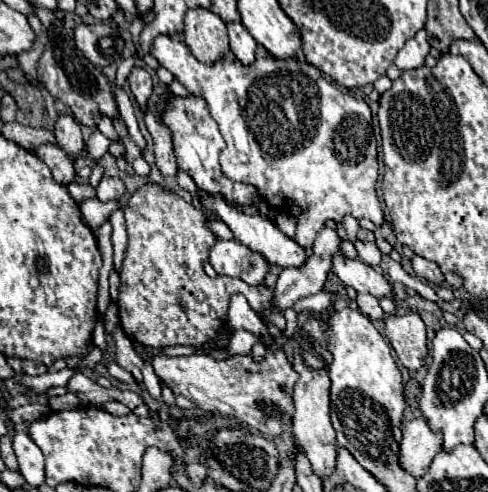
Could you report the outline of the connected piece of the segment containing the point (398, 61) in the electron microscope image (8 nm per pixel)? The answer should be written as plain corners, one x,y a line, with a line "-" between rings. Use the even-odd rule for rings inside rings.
419,31
413,39
409,39
403,49
395,57
395,65
401,71
407,69
417,69
425,65
425,57
429,55
429,41
425,37
425,31

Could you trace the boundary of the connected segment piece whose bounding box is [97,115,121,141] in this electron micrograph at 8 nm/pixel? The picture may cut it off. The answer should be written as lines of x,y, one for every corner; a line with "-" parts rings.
103,115
103,117
101,117
101,123
99,123
97,127
99,127
99,129
103,131
103,135
107,135
111,141
121,141
119,135
117,135
117,131
113,129
113,121
111,121
111,117

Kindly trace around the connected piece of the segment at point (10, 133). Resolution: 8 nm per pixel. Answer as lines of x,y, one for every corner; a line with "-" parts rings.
5,123
1,133
11,139
11,141
17,141
21,147
25,149
37,149
41,143
55,143
55,135
47,129
33,129
33,127
25,127
25,125
19,125
19,123

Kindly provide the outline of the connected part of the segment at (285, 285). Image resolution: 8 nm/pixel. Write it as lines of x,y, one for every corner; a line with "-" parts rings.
325,227
315,237
313,257
307,257
301,267
287,267
281,271
275,285
275,301
281,311
293,307
297,299
319,293
323,289
323,283
331,269
331,255
339,249
341,241
343,239
339,237
337,229

